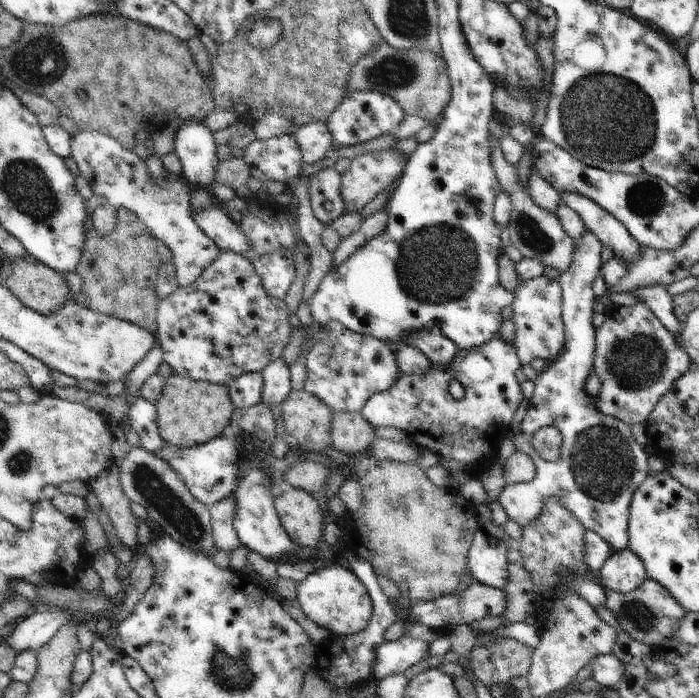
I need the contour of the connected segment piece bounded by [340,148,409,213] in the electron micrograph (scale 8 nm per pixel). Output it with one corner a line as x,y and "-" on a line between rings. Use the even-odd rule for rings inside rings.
383,149
381,151
364,152
352,159
351,167
341,175
341,196
346,206
346,213
359,212
372,202
384,188
396,182
406,166
409,156
398,150

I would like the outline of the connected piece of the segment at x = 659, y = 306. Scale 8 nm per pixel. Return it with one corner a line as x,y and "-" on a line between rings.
654,284
648,288
638,288
634,294
644,306
648,306
652,310
668,332
672,332
675,337
678,337
682,332
683,324
674,314
673,297
666,292
666,286

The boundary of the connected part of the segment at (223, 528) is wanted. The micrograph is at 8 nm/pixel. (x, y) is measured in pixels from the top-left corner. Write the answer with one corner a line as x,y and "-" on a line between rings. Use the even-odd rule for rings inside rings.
234,494
216,502
210,508
214,551
222,550
222,552
231,554
238,546
242,546
233,525
234,518
236,518
236,496

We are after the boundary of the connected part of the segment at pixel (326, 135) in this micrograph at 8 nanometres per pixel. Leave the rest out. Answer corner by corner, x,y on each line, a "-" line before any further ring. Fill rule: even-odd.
326,120
305,124
295,130
294,134
302,150
302,160
305,165
320,165
328,151
335,148
336,143
330,134

